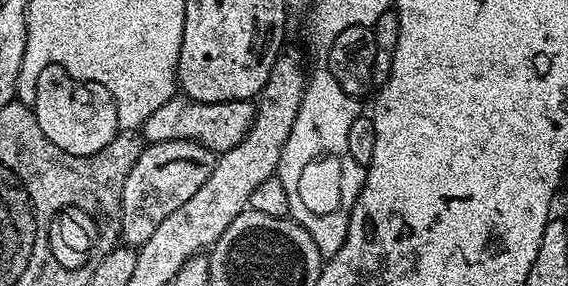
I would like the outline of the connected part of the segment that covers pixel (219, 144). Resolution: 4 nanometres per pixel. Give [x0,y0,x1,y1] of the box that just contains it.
[142,96,256,155]

